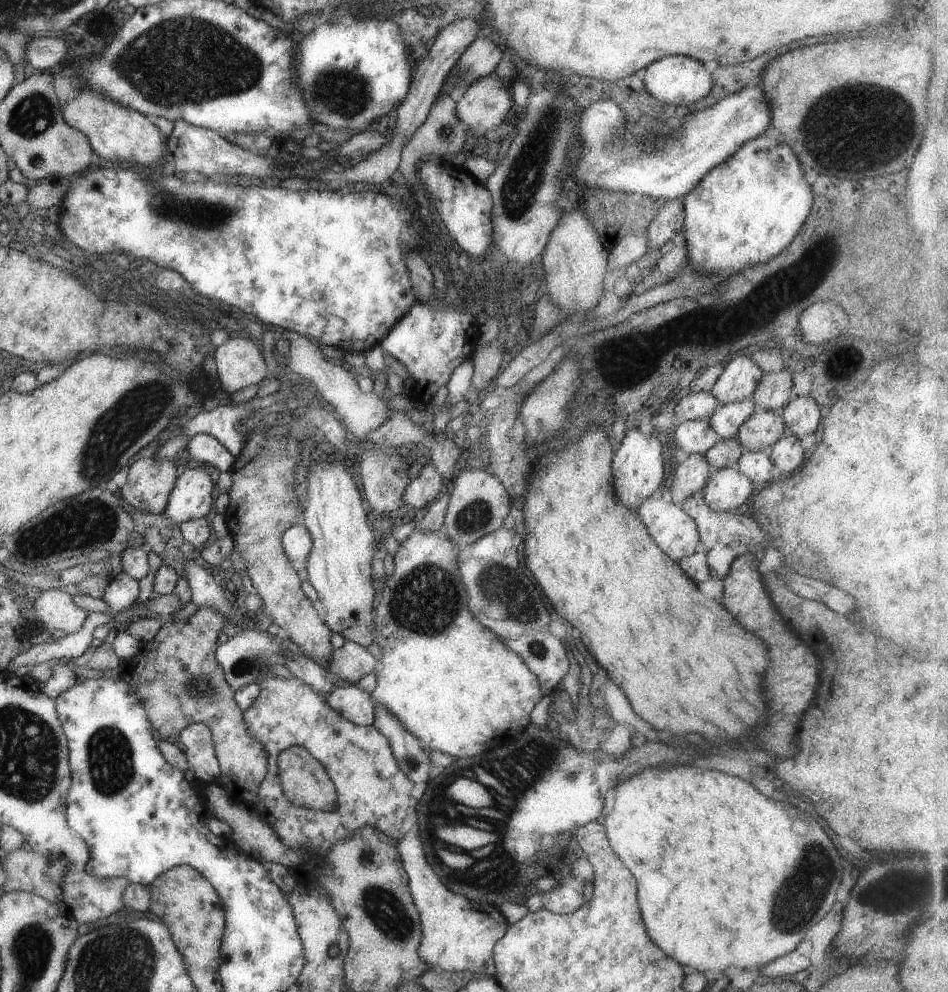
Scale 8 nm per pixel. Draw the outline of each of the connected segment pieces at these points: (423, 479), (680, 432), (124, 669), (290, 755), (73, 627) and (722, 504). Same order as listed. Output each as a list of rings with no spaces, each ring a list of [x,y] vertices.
[[[426,460],[418,476],[405,487],[401,504],[419,513],[423,512],[441,490],[441,479],[431,460]]]
[[[702,418],[678,424],[674,431],[674,437],[679,450],[688,454],[702,455],[720,439],[709,426],[708,420]]]
[[[199,608],[191,615],[191,618],[183,622],[163,624],[151,640],[138,643],[138,649],[131,658],[121,660],[119,678],[130,685],[135,696],[139,698],[153,730],[164,741],[173,742],[175,736],[189,724],[201,723],[207,726],[211,732],[215,758],[220,768],[219,778],[215,783],[233,799],[252,805],[265,776],[267,761],[263,746],[247,734],[247,726],[243,722],[243,711],[233,698],[234,690],[225,682],[221,666],[215,662],[217,635],[221,632],[227,619],[215,614],[215,610]]]
[[[288,746],[277,755],[278,778],[283,794],[293,806],[315,812],[331,812],[336,808],[336,791],[328,774],[305,747]]]
[[[59,589],[42,591],[32,603],[34,626],[50,632],[74,633],[81,628],[87,618],[87,610],[77,608],[67,592]]]
[[[735,467],[711,469],[703,486],[703,500],[713,512],[736,511],[752,496],[753,483]]]

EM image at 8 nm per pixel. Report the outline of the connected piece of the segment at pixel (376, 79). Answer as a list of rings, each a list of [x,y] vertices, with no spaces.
[[[335,16],[315,30],[305,33],[303,40],[299,42],[301,44],[297,46],[299,62],[295,64],[295,84],[299,86],[299,94],[307,106],[311,120],[317,122],[321,128],[365,131],[374,120],[387,114],[393,106],[396,107],[409,90],[411,64],[407,62],[407,46],[401,38],[399,26],[391,22],[391,19],[346,20]]]

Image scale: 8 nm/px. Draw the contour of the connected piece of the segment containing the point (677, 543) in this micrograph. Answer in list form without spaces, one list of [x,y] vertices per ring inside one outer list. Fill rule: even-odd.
[[[647,498],[637,508],[649,536],[673,560],[681,560],[695,552],[699,542],[695,522],[672,502]]]

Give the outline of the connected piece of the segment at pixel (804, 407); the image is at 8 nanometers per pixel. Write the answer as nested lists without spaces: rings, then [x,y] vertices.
[[[797,396],[779,411],[787,430],[801,440],[807,434],[813,434],[819,424],[819,407],[809,396]]]

